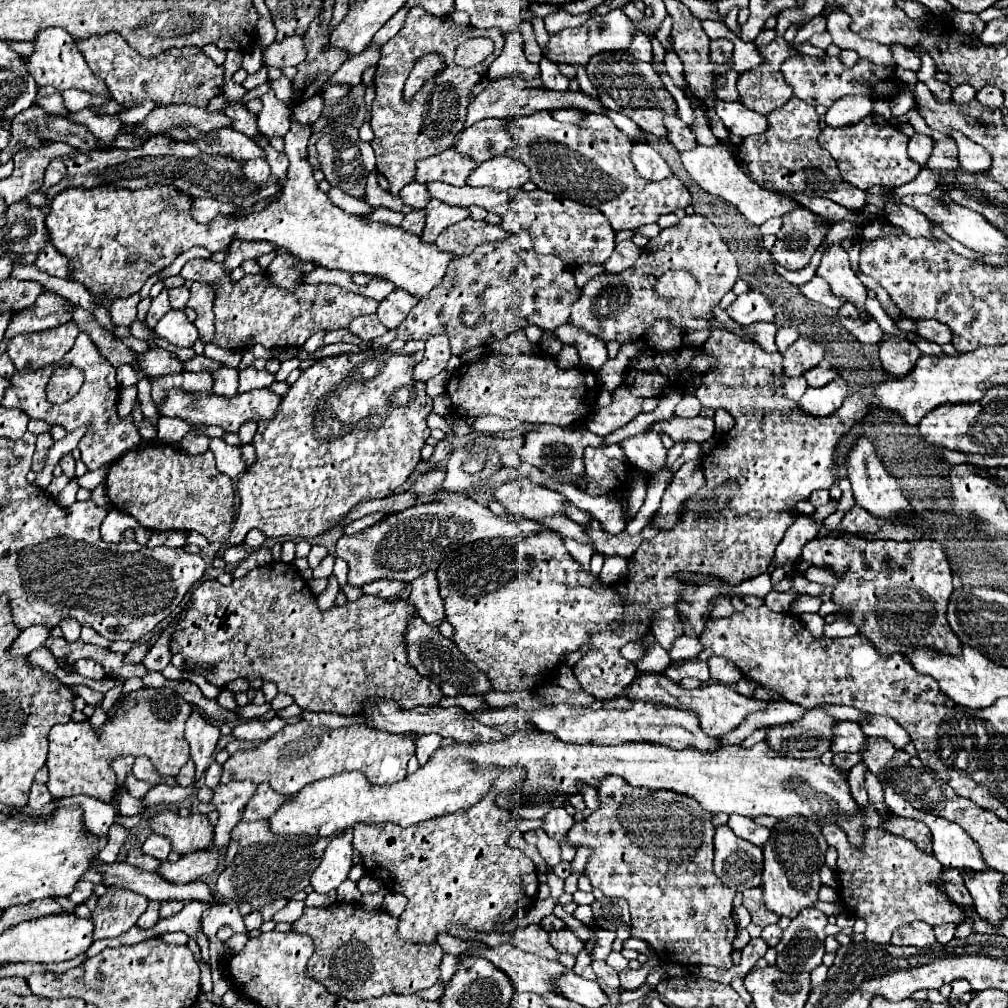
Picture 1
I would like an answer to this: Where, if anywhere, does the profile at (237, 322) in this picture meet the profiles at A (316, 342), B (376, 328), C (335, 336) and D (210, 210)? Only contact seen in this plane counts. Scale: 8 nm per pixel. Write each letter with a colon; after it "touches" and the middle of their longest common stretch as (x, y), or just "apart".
A: touches (311, 336)
B: touches (359, 316)
C: touches (335, 329)
D: apart

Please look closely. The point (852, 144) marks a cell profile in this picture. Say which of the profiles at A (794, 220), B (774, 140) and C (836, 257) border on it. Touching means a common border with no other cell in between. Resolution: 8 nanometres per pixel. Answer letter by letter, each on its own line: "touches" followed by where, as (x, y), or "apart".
A: apart
B: touches (836, 164)
C: apart

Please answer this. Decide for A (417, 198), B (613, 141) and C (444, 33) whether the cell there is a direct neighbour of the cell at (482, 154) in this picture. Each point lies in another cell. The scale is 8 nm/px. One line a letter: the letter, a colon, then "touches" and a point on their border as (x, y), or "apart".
A: apart
B: touches (511, 135)
C: touches (458, 137)

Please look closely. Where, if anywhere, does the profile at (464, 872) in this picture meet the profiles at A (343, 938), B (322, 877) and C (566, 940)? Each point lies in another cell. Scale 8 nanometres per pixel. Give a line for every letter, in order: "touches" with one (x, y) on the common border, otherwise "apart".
A: touches (410, 941)
B: touches (352, 840)
C: apart

